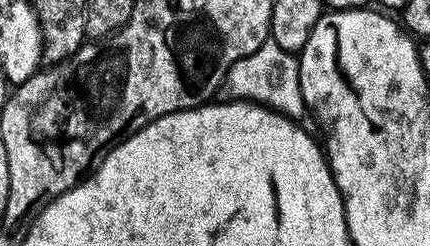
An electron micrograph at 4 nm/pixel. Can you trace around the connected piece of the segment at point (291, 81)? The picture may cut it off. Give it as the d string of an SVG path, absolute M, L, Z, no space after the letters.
M270 39L261 43L261 47L253 51L253 55L245 55L237 59L233 67L229 67L225 93L228 98L237 101L254 101L257 105L266 105L268 109L274 109L292 119L299 119L305 113L299 78L299 58L296 54L277 47L277 43Z

